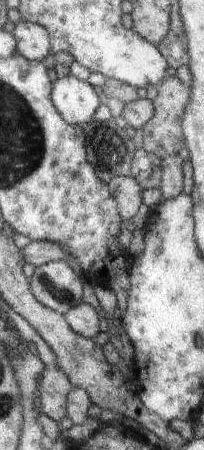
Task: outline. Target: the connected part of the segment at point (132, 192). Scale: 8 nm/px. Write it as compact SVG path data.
M120 175L111 178L108 188L115 198L120 219L133 219L142 204L139 184L130 175Z

